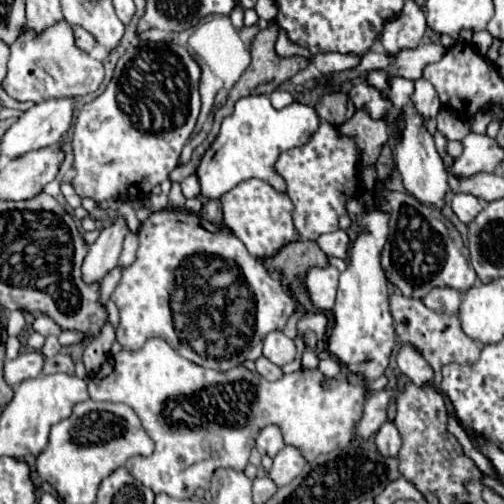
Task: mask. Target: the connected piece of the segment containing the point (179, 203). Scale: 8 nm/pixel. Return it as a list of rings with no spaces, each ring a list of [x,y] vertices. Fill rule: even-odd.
[[[172,182],[170,194],[168,194],[168,206],[182,210],[182,208],[184,208],[184,202],[186,202],[186,198],[184,198],[182,192],[180,192],[180,184],[178,184],[178,182]]]

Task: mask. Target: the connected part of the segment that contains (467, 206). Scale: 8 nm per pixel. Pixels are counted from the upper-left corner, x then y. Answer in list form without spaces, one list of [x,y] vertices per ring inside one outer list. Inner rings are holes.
[[[456,192],[452,198],[452,210],[460,218],[460,222],[468,224],[482,210],[482,204],[476,196],[472,196],[468,192]]]

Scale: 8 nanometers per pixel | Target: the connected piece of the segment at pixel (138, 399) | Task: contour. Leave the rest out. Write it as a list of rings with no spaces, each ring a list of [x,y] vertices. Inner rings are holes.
[[[150,338],[140,350],[128,352],[122,350],[118,354],[108,356],[102,368],[88,380],[88,392],[92,400],[104,402],[124,402],[136,410],[140,416],[148,436],[154,440],[156,448],[152,456],[132,456],[126,462],[128,472],[136,476],[144,486],[152,488],[156,494],[166,492],[174,498],[192,498],[196,488],[204,486],[204,482],[212,480],[216,468],[234,468],[244,470],[248,464],[250,450],[254,448],[256,436],[268,424],[276,424],[282,428],[284,442],[288,446],[300,448],[306,462],[312,462],[318,454],[328,454],[338,448],[346,448],[350,444],[354,424],[362,416],[362,404],[366,400],[364,388],[354,386],[342,378],[328,378],[320,370],[298,370],[282,376],[276,382],[264,380],[258,372],[246,370],[244,366],[236,366],[228,372],[202,368],[186,358],[182,358],[174,348],[170,348],[160,338]],[[178,402],[184,408],[184,414],[178,420],[168,420],[166,404]]]

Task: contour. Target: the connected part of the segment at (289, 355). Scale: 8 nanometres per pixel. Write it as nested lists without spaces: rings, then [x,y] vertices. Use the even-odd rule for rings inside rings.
[[[270,332],[264,340],[264,356],[276,366],[284,366],[292,362],[296,356],[294,342],[286,338],[282,332]]]

